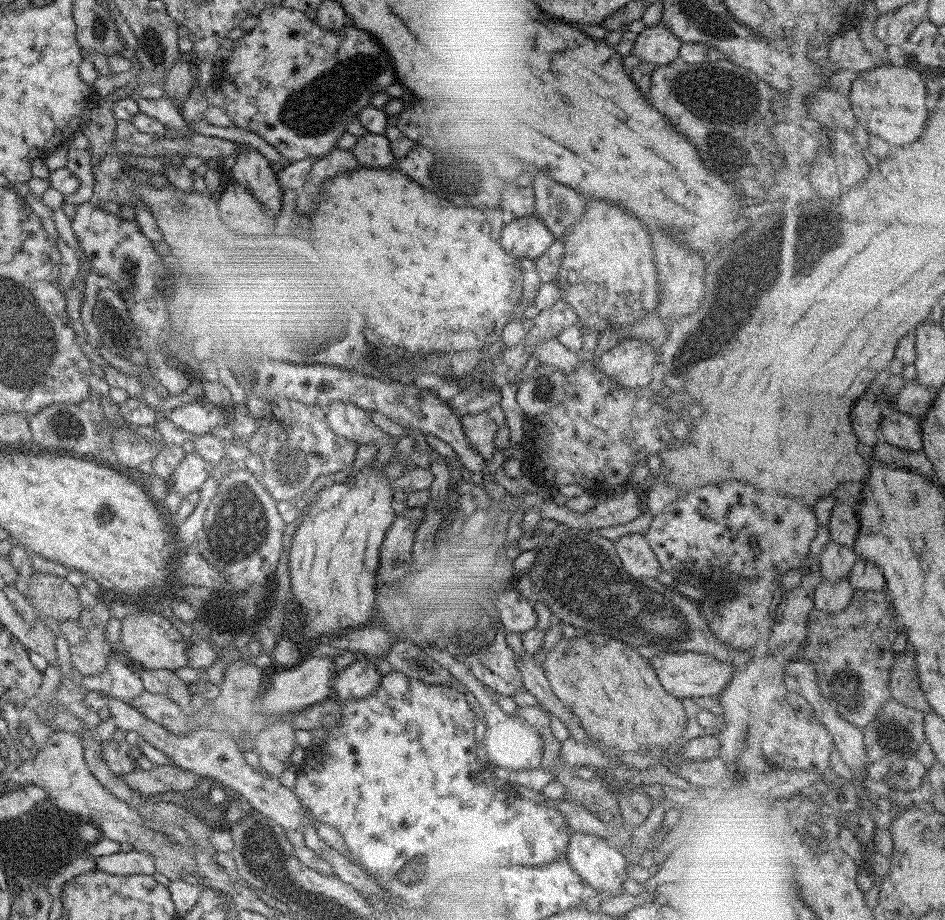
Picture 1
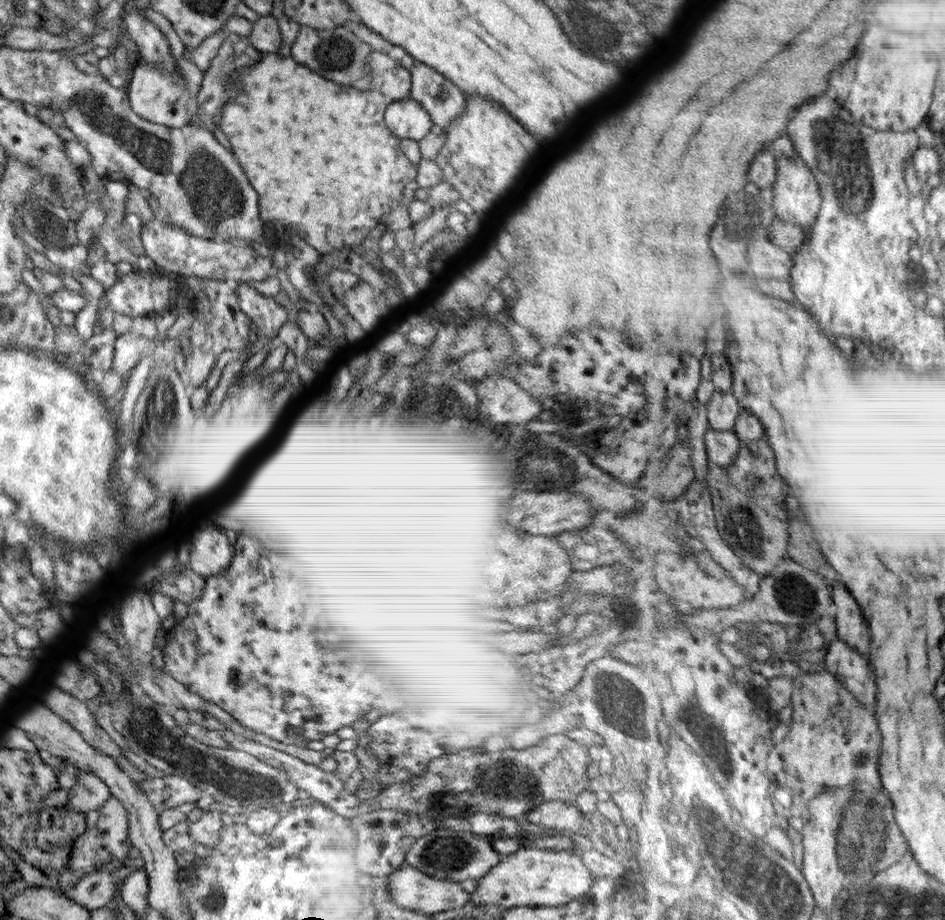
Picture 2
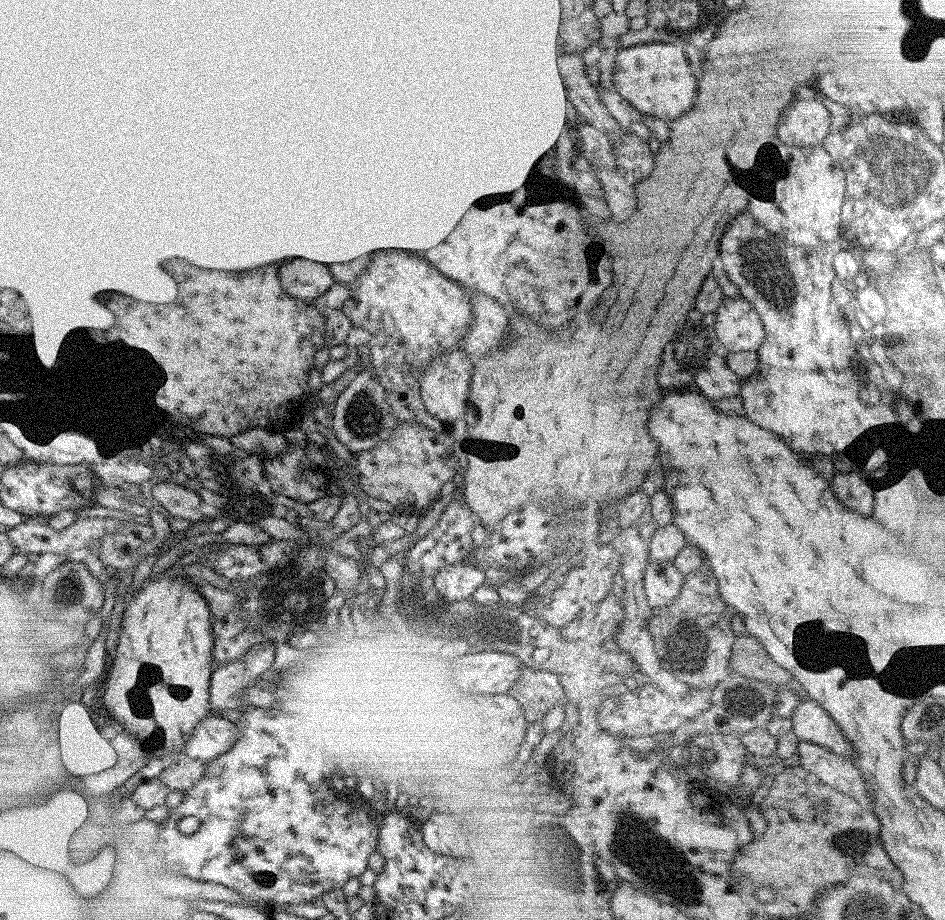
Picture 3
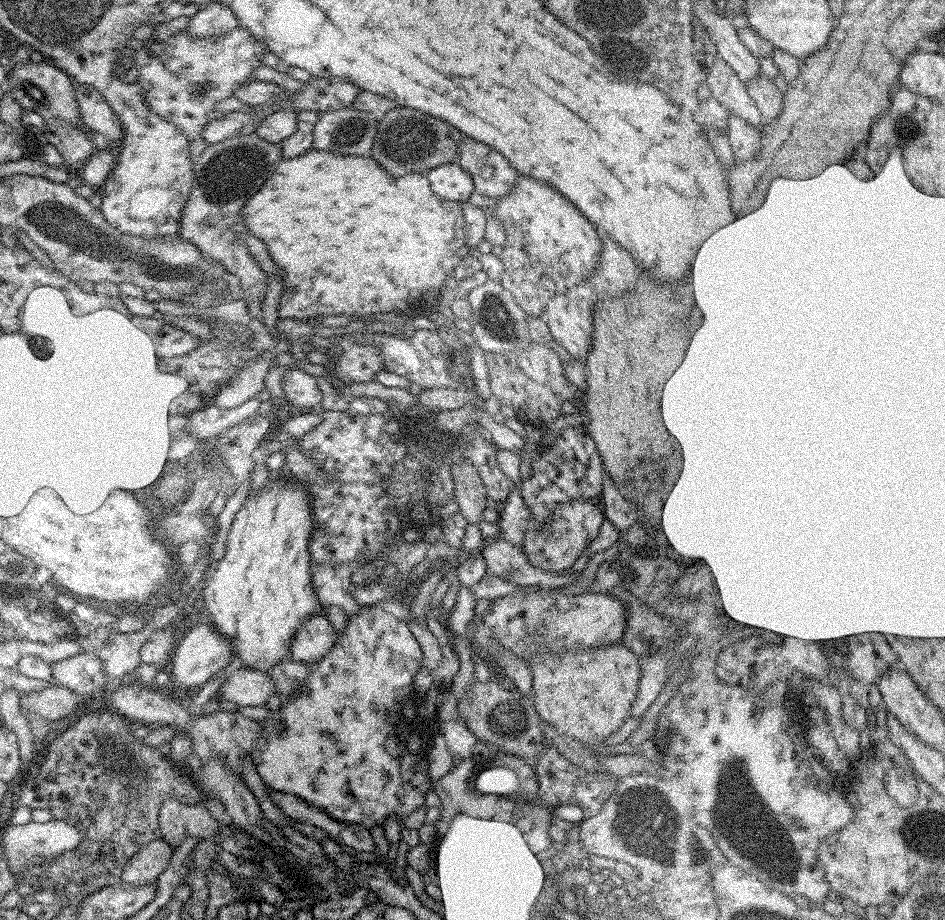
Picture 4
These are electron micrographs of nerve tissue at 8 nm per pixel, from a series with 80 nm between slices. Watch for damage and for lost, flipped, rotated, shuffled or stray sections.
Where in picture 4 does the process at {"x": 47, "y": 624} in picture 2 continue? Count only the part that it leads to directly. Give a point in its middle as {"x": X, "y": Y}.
{"x": 83, "y": 673}

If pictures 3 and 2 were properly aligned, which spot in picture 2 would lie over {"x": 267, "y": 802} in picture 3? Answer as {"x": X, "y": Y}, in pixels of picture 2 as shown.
{"x": 259, "y": 640}

